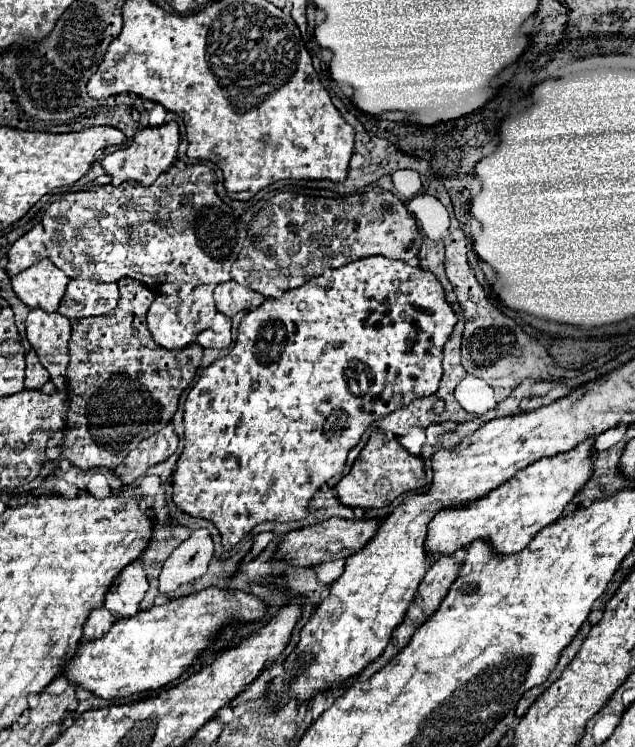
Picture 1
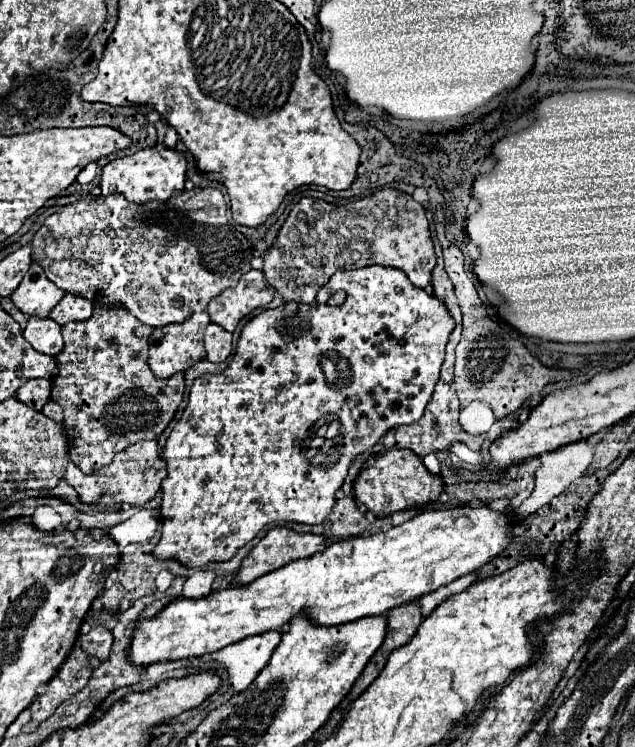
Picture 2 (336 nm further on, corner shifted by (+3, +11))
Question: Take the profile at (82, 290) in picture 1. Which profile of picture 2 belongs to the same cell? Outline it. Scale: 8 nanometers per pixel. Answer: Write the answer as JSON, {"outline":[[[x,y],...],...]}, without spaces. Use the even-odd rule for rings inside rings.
{"outline":[[[66,294],[56,308],[50,312],[50,318],[54,322],[58,322],[60,326],[68,324],[68,322],[78,322],[78,320],[88,320],[92,316],[92,302],[74,294]]]}

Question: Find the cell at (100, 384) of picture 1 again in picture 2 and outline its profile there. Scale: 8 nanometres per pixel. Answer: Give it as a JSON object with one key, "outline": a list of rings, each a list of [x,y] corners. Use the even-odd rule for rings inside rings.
{"outline":[[[94,306],[92,320],[68,322],[62,326],[64,350],[56,356],[58,376],[52,380],[52,400],[64,410],[64,432],[68,436],[68,456],[82,472],[94,472],[110,464],[112,458],[140,440],[158,438],[174,418],[184,396],[184,374],[160,380],[148,368],[148,338],[152,328],[136,320],[122,308],[104,310]]]}

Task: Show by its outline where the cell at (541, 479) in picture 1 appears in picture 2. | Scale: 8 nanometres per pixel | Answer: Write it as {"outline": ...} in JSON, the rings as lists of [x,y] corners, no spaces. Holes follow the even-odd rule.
{"outline":[[[464,506],[452,510],[424,512],[404,522],[402,526],[392,526],[386,532],[378,532],[372,536],[354,536],[354,538],[336,540],[326,550],[316,552],[310,558],[294,560],[270,574],[260,576],[250,584],[224,588],[200,600],[176,598],[154,618],[140,622],[140,628],[134,630],[128,656],[138,666],[198,658],[216,652],[228,644],[240,642],[248,636],[262,634],[268,630],[282,630],[282,626],[288,624],[300,612],[304,612],[304,616],[308,616],[308,620],[312,620],[318,626],[338,626],[344,622],[352,622],[356,618],[378,616],[410,600],[418,600],[420,596],[430,594],[464,574],[478,570],[492,556],[500,554],[508,546],[512,528],[514,522],[508,518],[506,512],[494,512],[490,506],[480,506],[480,508]]]}

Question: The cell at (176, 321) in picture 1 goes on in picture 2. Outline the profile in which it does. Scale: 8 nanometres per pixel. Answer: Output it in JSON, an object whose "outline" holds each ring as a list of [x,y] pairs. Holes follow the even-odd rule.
{"outline":[[[198,312],[194,314],[188,322],[182,324],[168,324],[162,328],[154,328],[148,344],[150,344],[150,354],[148,354],[148,366],[154,372],[156,378],[168,380],[178,372],[186,372],[190,366],[206,358],[204,350],[204,330],[210,324],[208,312]]]}

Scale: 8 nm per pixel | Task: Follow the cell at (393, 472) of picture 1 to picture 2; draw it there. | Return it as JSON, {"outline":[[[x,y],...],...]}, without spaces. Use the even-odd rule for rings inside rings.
{"outline":[[[392,448],[384,454],[378,454],[374,466],[360,472],[360,476],[354,480],[356,500],[362,502],[372,514],[380,518],[400,510],[416,508],[420,504],[436,502],[442,490],[444,490],[442,478],[430,474],[422,464],[422,458],[418,458],[412,450],[402,450],[402,448]]]}

